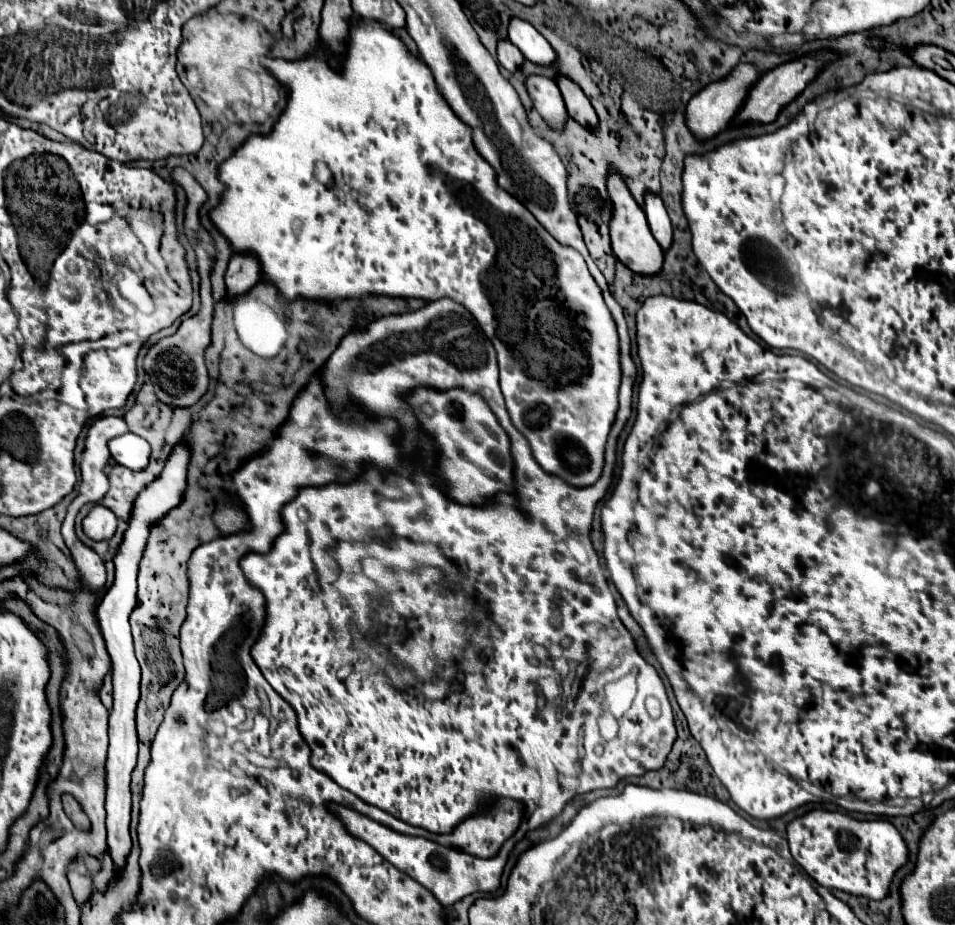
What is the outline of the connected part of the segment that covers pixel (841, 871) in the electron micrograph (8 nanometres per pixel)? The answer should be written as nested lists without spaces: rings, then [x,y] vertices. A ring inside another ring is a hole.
[[[808,811],[788,823],[786,839],[794,861],[820,885],[870,899],[884,899],[894,871],[908,861],[906,843],[892,823],[882,819],[858,821],[842,811]]]

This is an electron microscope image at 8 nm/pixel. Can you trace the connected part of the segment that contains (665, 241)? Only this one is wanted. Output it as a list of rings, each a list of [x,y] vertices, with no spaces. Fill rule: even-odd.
[[[646,195],[644,213],[652,235],[656,237],[656,243],[662,247],[662,251],[666,251],[668,245],[672,245],[672,225],[662,199],[658,195]]]

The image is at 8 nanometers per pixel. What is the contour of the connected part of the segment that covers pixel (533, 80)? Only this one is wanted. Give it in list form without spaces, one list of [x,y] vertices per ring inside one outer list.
[[[528,75],[524,81],[528,95],[534,103],[534,107],[538,109],[538,113],[552,125],[552,127],[562,127],[568,113],[566,113],[566,105],[562,101],[560,89],[556,87],[556,83],[548,77],[542,75]]]

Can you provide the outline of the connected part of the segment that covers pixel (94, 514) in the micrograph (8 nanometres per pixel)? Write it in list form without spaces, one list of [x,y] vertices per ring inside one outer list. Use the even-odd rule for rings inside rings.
[[[94,505],[94,509],[84,519],[84,533],[94,541],[102,539],[108,541],[114,535],[114,531],[116,531],[116,515],[104,505]]]

